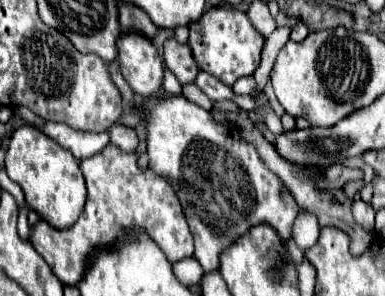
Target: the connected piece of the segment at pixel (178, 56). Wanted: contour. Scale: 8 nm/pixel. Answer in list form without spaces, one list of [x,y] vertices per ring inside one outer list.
[[[169,38],[165,42],[163,60],[165,60],[165,66],[177,76],[181,84],[193,82],[199,72],[195,58],[191,56],[191,48],[187,44],[179,44],[175,38]]]

